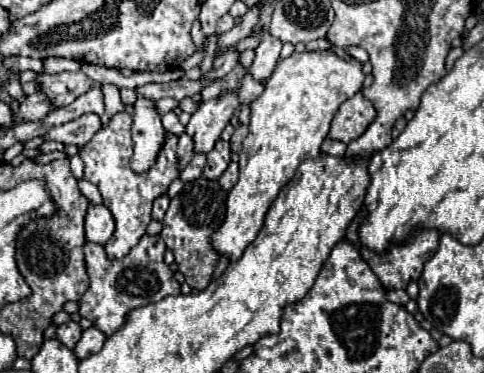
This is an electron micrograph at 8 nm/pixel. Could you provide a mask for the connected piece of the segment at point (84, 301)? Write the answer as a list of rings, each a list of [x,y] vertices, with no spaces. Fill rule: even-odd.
[[[147,234],[139,240],[139,244],[131,248],[131,252],[123,260],[109,260],[101,244],[87,242],[85,264],[89,274],[89,288],[81,296],[79,314],[83,318],[89,318],[99,330],[111,336],[125,324],[125,318],[131,310],[159,302],[169,294],[179,294],[181,286],[173,278],[171,268],[163,262],[163,252],[165,244],[161,236],[147,236]]]

